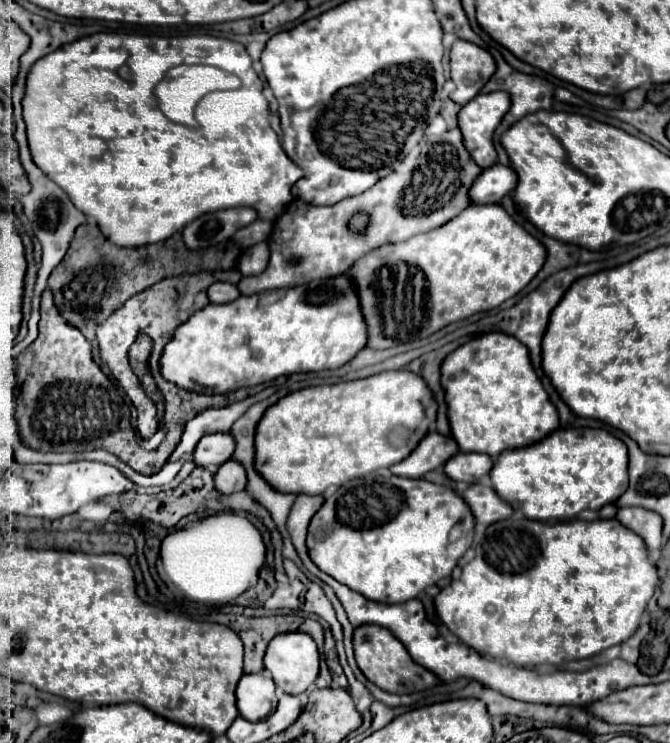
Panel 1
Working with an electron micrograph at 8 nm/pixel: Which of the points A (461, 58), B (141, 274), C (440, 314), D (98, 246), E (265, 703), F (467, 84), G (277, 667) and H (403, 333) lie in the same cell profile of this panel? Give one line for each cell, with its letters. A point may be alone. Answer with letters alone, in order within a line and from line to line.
A F
B D
C H
E
G

